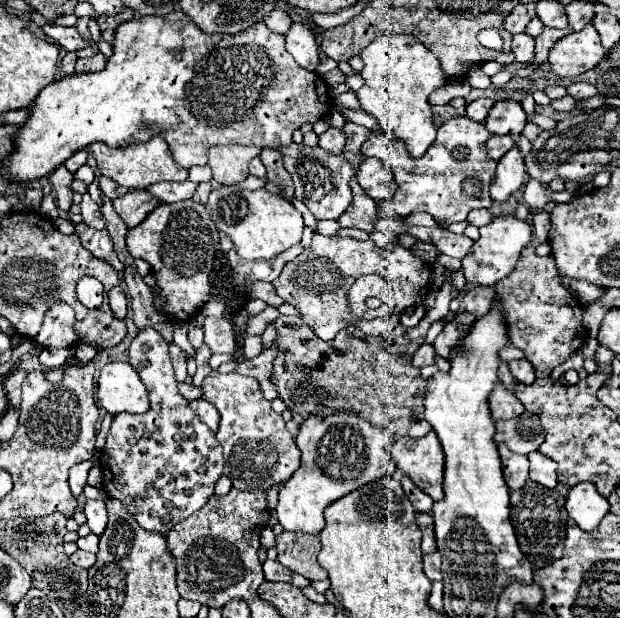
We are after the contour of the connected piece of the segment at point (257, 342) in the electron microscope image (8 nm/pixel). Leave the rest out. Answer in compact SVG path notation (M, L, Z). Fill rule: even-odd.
M249 335L249 337L245 337L245 343L243 343L243 355L245 355L247 359L257 357L261 351L263 351L261 335Z

